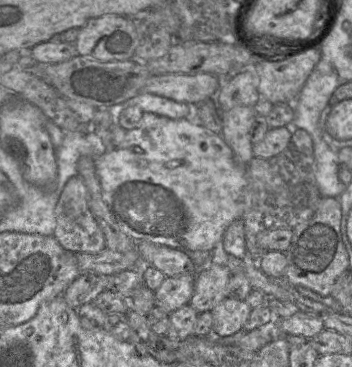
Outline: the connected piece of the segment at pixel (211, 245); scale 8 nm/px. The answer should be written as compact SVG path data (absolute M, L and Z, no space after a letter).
M144 112L138 125L125 132L123 141L117 147L95 160L103 199L121 230L133 240L145 240L156 245L167 246L187 255L194 251L211 251L219 246L228 226L236 219L242 218L245 210L250 207L250 187L246 178L246 167L236 163L233 151L222 135L209 132L194 118L171 119L150 112Z

